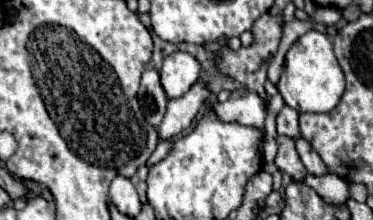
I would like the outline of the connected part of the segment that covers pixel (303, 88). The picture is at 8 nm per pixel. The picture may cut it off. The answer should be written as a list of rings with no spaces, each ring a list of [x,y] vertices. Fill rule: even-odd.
[[[311,29],[303,37],[299,37],[289,53],[285,55],[285,63],[281,69],[281,79],[277,89],[285,103],[295,109],[299,115],[303,113],[327,113],[337,107],[343,91],[345,91],[345,77],[333,53],[333,43],[321,31]]]

